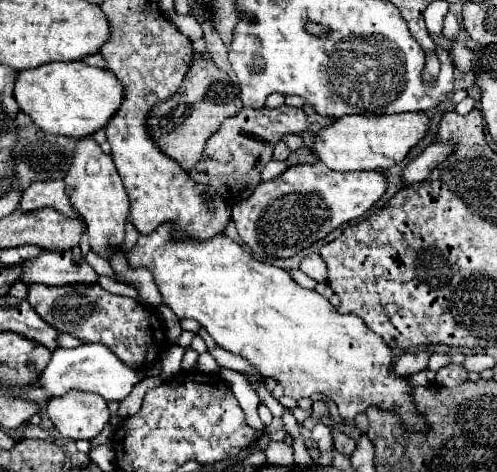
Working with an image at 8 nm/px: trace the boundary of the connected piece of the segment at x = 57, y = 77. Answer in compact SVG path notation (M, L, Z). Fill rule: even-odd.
M81 61L47 63L37 69L19 71L13 95L19 109L29 115L41 131L79 139L107 125L109 117L113 117L121 105L123 85L109 71Z

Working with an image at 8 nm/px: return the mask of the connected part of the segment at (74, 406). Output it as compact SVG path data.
M69 391L47 401L47 415L67 439L93 439L109 421L107 401L95 393Z

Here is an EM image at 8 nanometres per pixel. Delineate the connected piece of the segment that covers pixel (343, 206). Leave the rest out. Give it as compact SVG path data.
M321 161L315 165L295 165L279 177L259 183L249 199L233 205L231 217L253 255L287 259L311 247L335 227L365 215L365 211L385 193L385 187L381 171L337 173Z

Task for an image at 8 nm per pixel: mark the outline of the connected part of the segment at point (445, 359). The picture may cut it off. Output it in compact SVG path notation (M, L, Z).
M433 353L428 362L428 369L437 372L441 367L445 367L451 363L447 354Z

